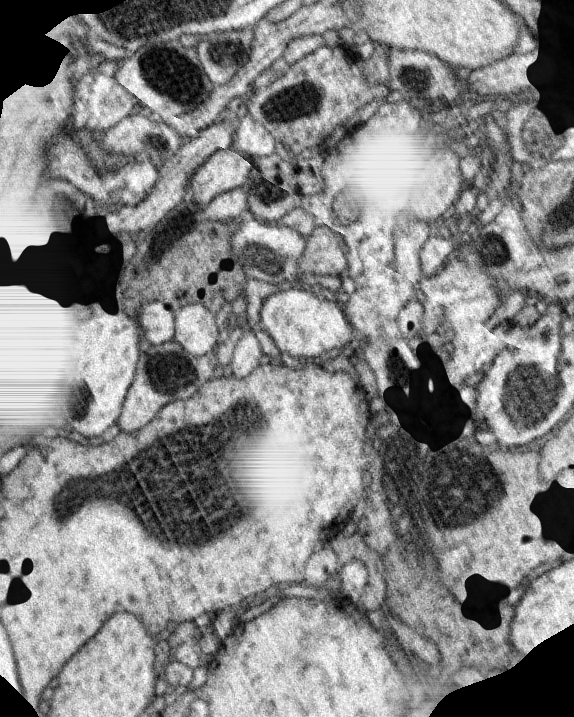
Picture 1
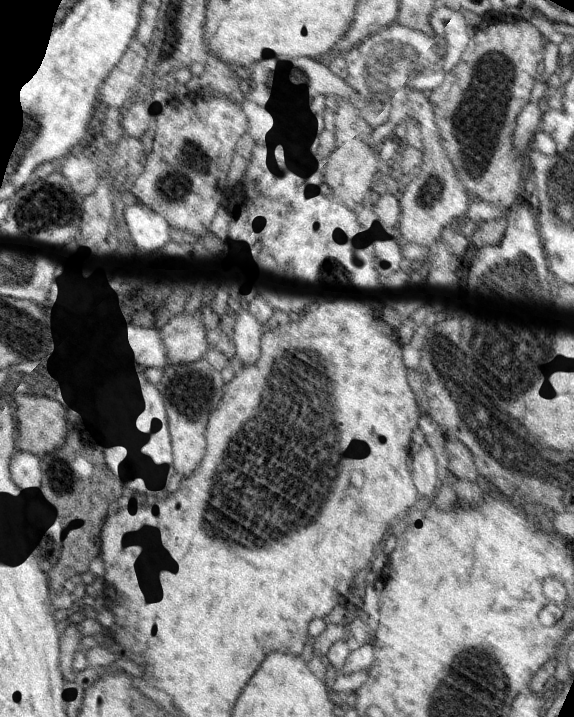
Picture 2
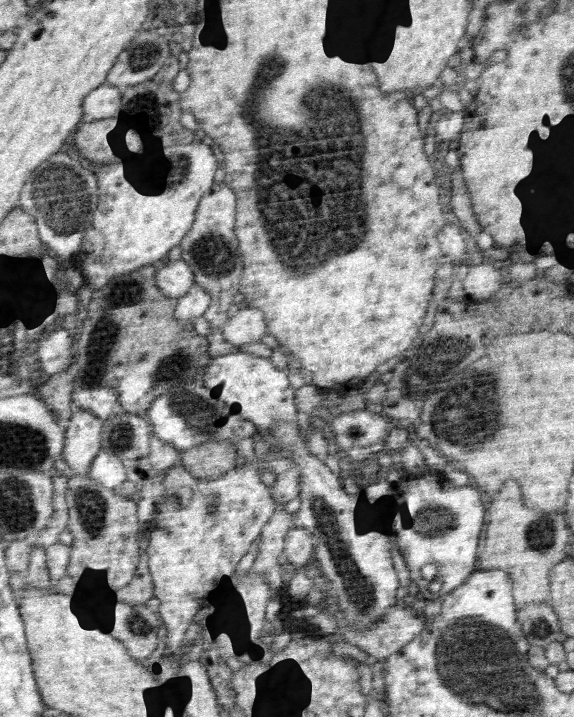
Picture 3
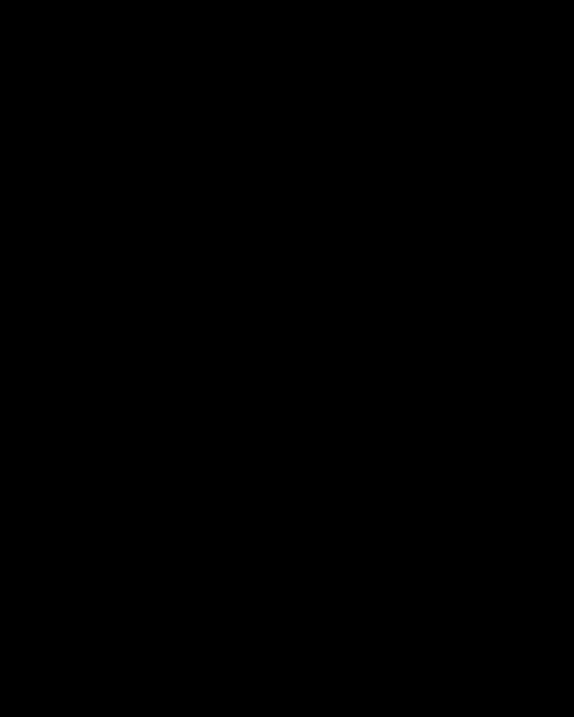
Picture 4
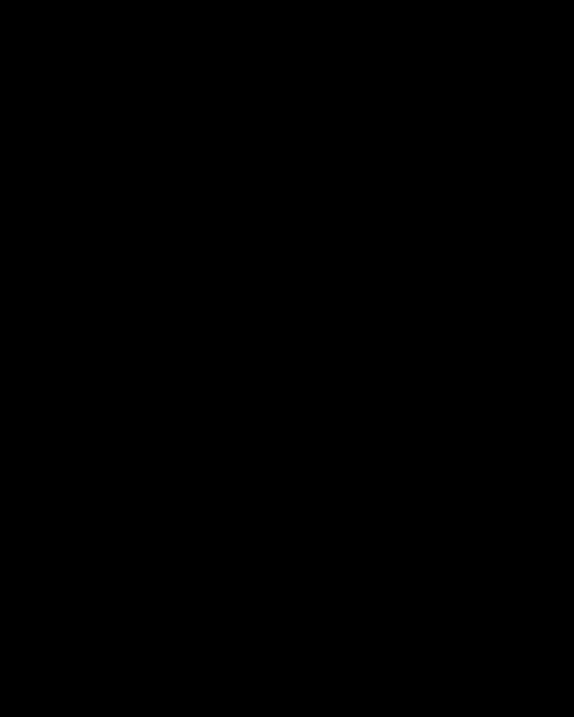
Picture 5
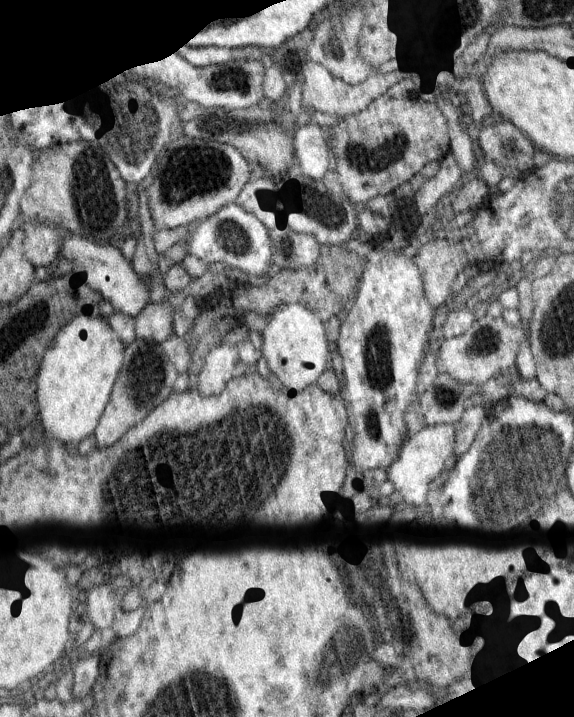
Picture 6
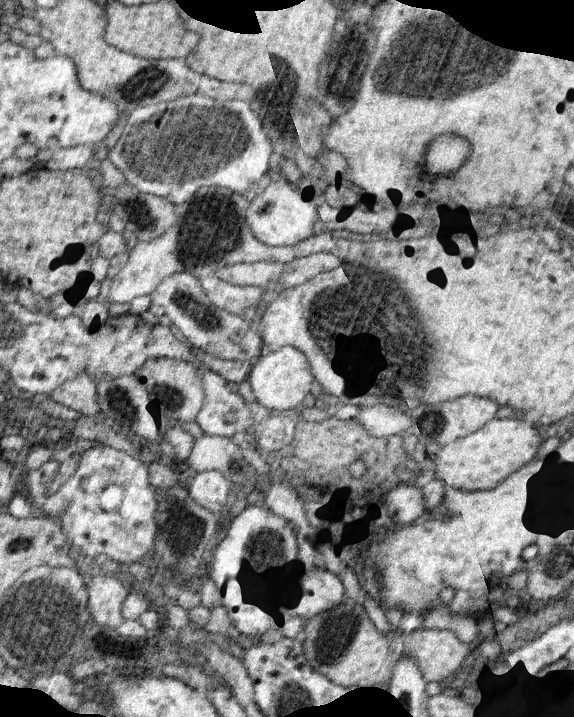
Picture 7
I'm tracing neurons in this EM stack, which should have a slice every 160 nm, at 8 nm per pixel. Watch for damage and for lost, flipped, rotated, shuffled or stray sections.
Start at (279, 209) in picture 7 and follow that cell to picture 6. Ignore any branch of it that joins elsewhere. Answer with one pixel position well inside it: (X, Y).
(423, 458)

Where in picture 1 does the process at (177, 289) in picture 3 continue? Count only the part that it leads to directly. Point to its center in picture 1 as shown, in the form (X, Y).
(157, 322)

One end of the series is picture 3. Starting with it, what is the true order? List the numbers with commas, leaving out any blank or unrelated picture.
3, 1, 2, 6, 7

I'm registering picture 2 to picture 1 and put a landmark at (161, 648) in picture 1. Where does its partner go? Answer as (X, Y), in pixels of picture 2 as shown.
(316, 650)

